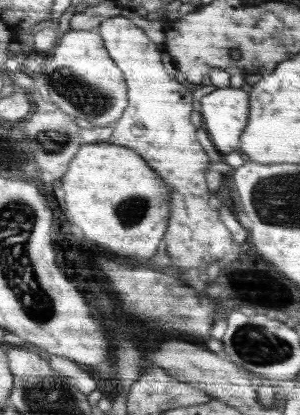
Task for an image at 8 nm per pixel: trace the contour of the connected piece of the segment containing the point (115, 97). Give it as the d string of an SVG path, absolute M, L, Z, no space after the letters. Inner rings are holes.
M98 28L69 30L59 36L56 46L46 55L46 61L38 68L40 82L49 89L48 101L59 105L73 119L87 121L95 127L105 127L117 121L127 105L127 83L120 67L107 49Z

